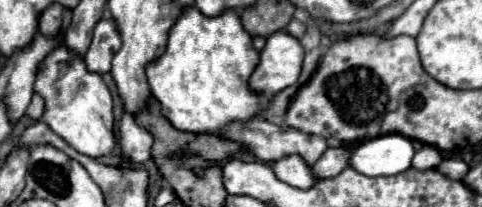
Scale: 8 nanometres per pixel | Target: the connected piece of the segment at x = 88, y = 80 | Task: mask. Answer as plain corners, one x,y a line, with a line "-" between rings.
60,46
52,54
48,54
38,68
34,92
38,92
44,98
42,122
46,122
72,148
90,158
112,154
116,142
112,94
104,84
102,76
90,72
76,52
72,52
66,46

